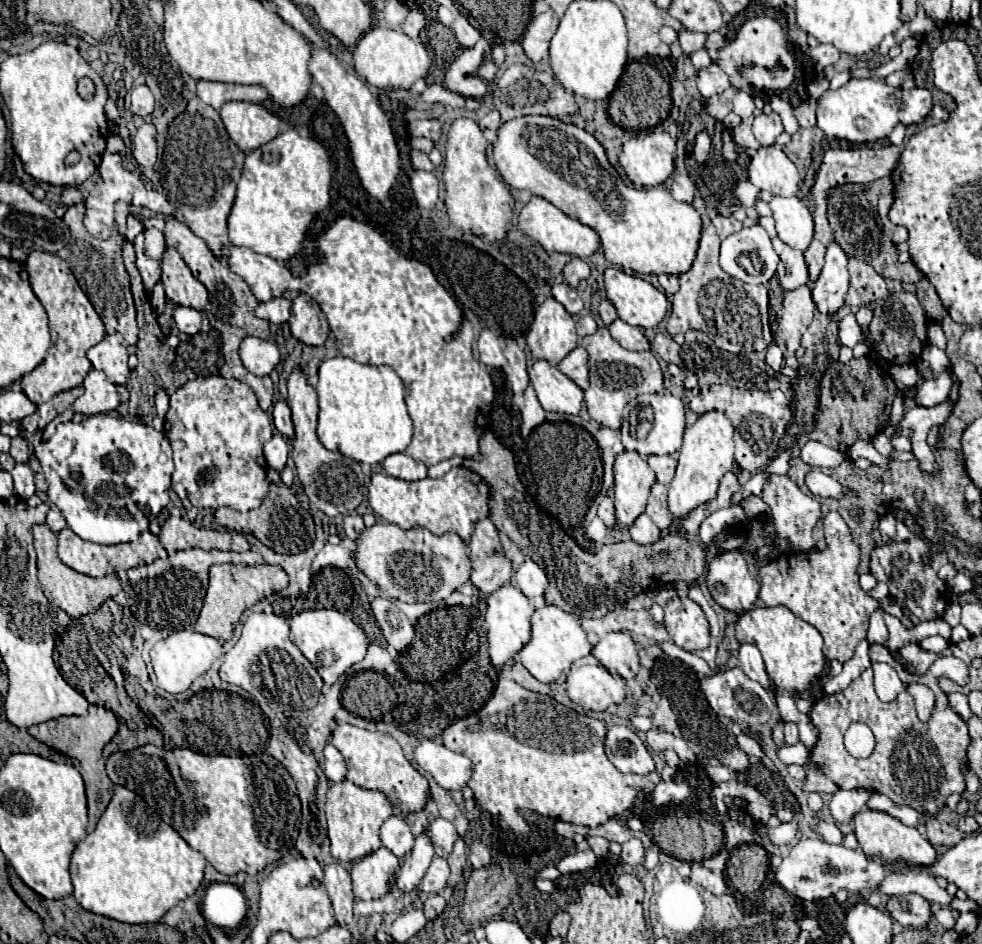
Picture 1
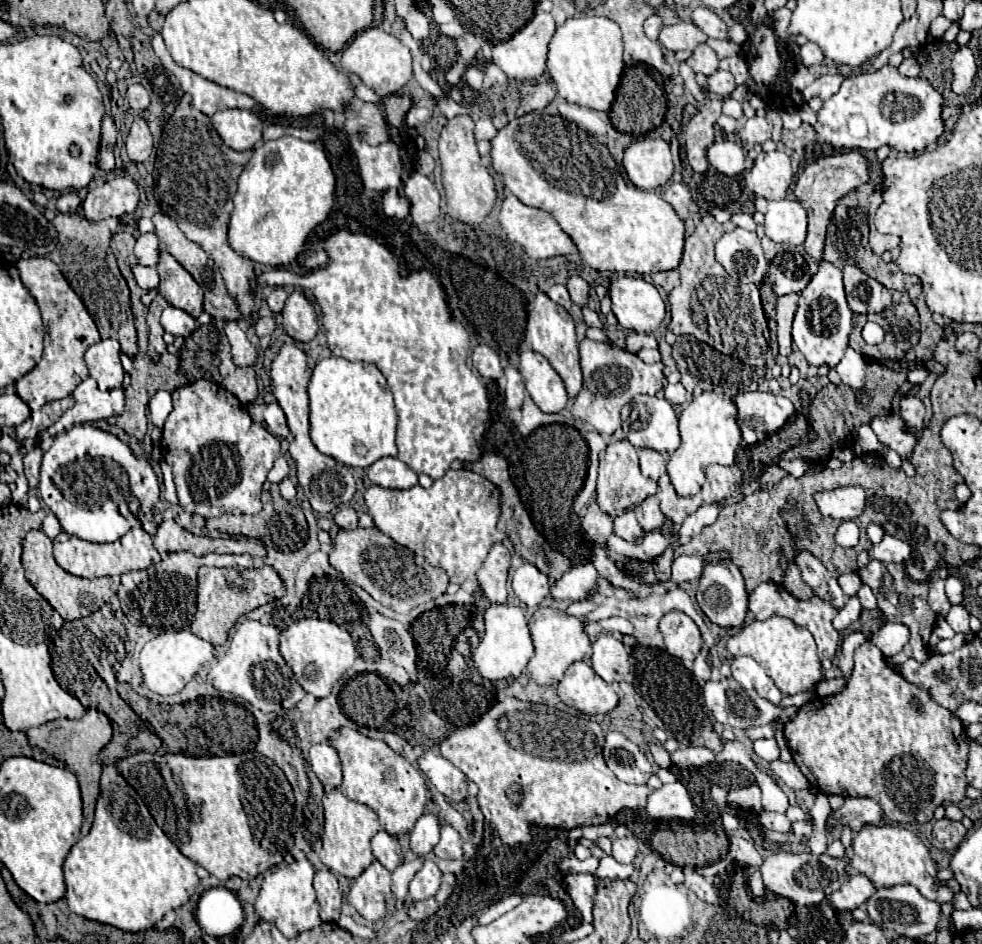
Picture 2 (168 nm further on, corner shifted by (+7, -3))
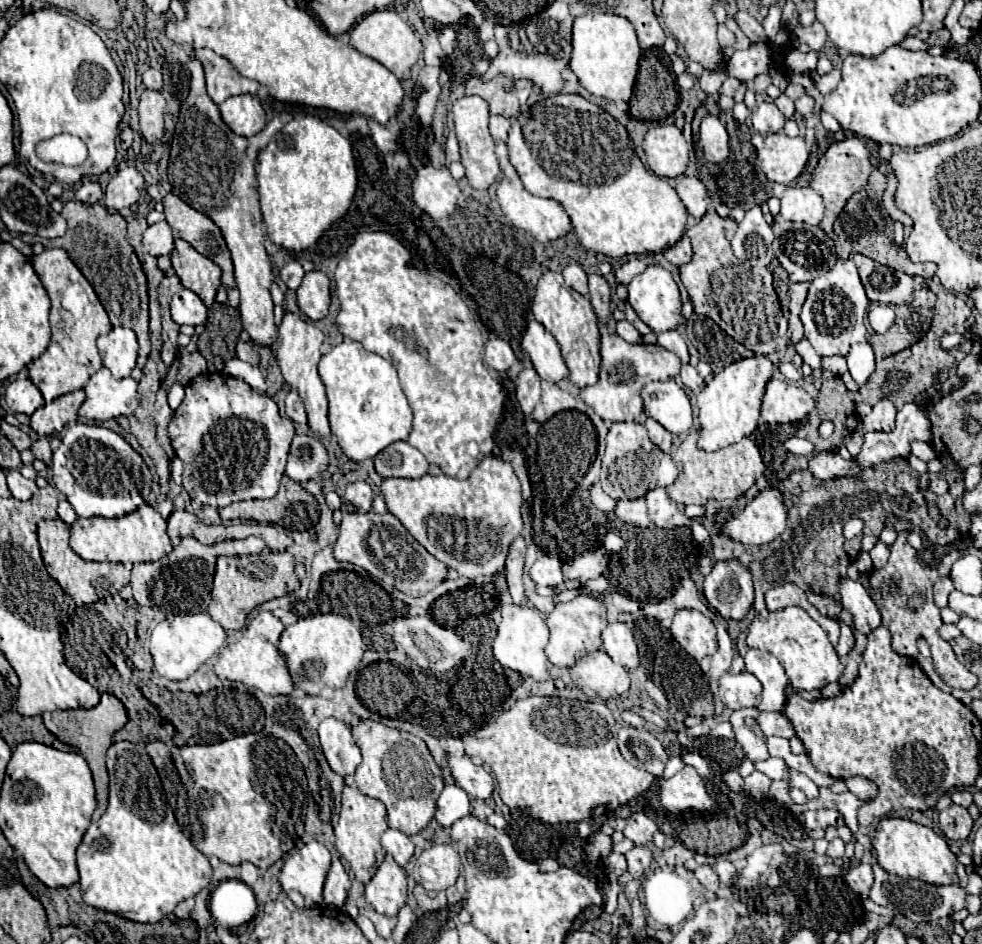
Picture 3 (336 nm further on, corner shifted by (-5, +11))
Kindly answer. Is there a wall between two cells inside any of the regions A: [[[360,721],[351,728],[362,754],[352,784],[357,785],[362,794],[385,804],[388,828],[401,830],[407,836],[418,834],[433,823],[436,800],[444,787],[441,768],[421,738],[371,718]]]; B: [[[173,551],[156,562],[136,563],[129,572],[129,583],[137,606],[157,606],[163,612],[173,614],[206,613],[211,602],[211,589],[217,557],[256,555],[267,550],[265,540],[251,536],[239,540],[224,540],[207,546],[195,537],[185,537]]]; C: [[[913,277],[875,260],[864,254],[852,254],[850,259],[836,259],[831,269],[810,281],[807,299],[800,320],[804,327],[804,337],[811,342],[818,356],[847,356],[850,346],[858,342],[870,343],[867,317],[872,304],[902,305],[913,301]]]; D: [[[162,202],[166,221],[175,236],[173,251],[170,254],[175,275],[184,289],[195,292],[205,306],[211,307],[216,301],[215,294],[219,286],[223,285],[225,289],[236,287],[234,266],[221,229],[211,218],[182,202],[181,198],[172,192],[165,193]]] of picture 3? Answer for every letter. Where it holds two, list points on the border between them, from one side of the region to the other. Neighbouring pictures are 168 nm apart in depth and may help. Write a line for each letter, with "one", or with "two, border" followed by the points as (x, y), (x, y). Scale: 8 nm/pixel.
A: one
B: one
C: two, border (851, 258), (857, 269), (866, 297), (871, 304)
D: two, border (175, 237), (188, 241), (208, 257), (221, 270), (222, 284)

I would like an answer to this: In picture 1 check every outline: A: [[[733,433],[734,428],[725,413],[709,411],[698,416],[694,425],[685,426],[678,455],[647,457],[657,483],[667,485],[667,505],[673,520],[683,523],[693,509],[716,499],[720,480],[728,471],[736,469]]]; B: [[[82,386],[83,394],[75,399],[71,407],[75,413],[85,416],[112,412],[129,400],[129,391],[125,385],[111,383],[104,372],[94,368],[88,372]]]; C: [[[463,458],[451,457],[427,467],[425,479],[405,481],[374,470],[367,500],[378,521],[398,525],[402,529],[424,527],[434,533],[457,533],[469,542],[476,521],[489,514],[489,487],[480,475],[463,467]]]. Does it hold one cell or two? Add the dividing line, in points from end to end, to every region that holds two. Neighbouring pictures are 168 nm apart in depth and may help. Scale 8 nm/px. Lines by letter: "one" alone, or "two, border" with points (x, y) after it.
A: two, border (676, 455), (675, 470), (668, 486)
B: one
C: two, border (461, 466), (452, 466), (444, 474), (435, 478), (427, 476)

